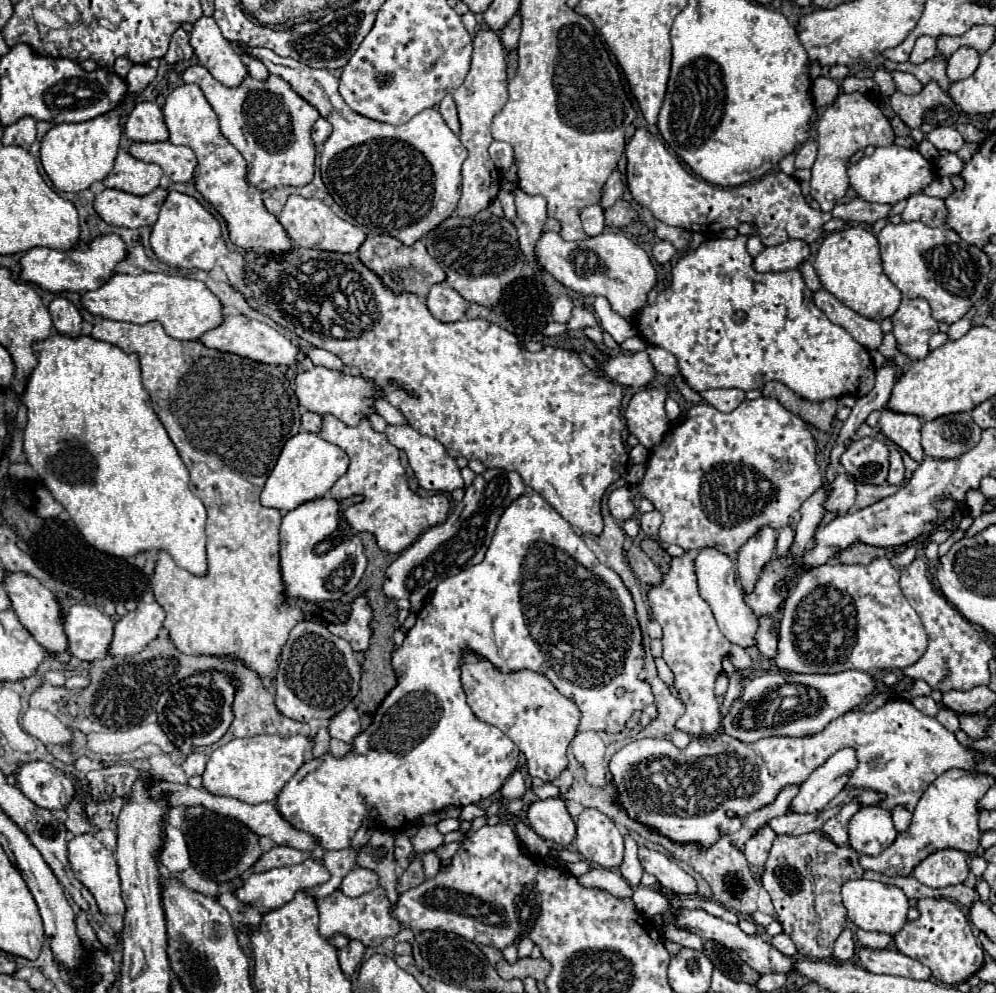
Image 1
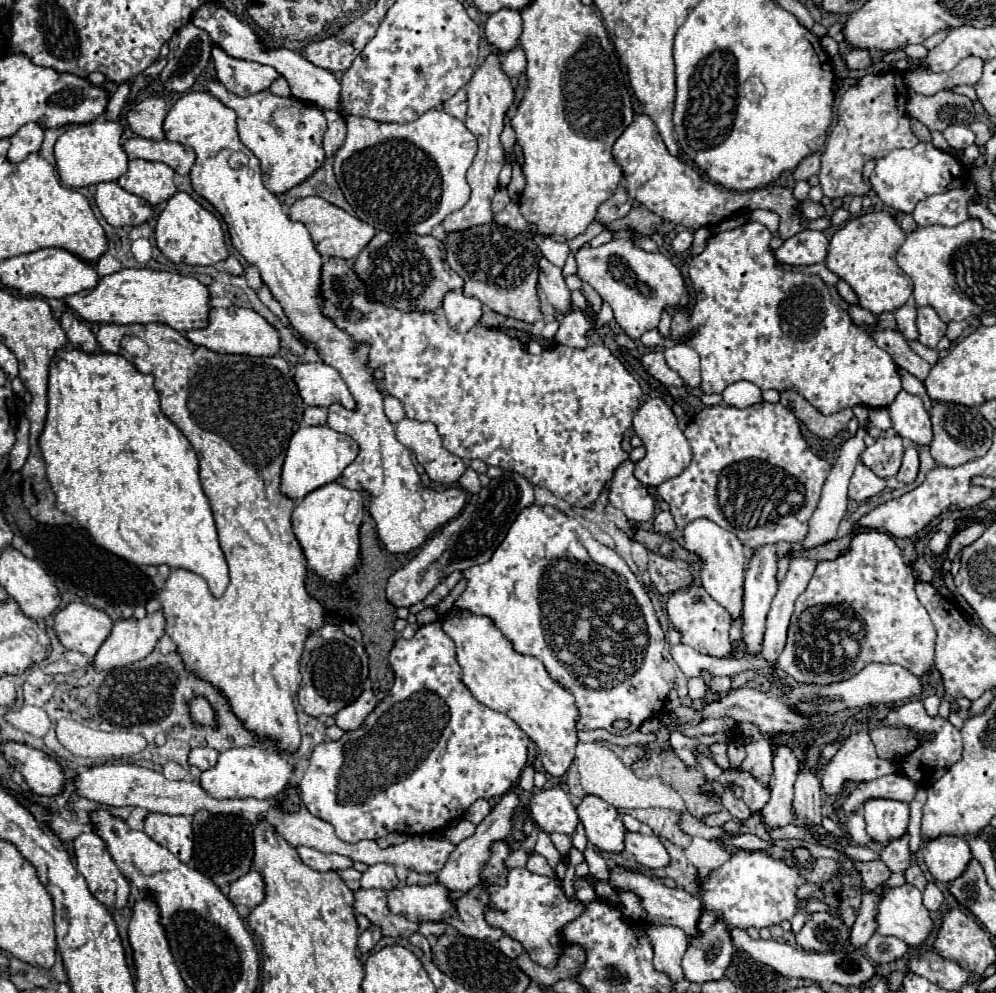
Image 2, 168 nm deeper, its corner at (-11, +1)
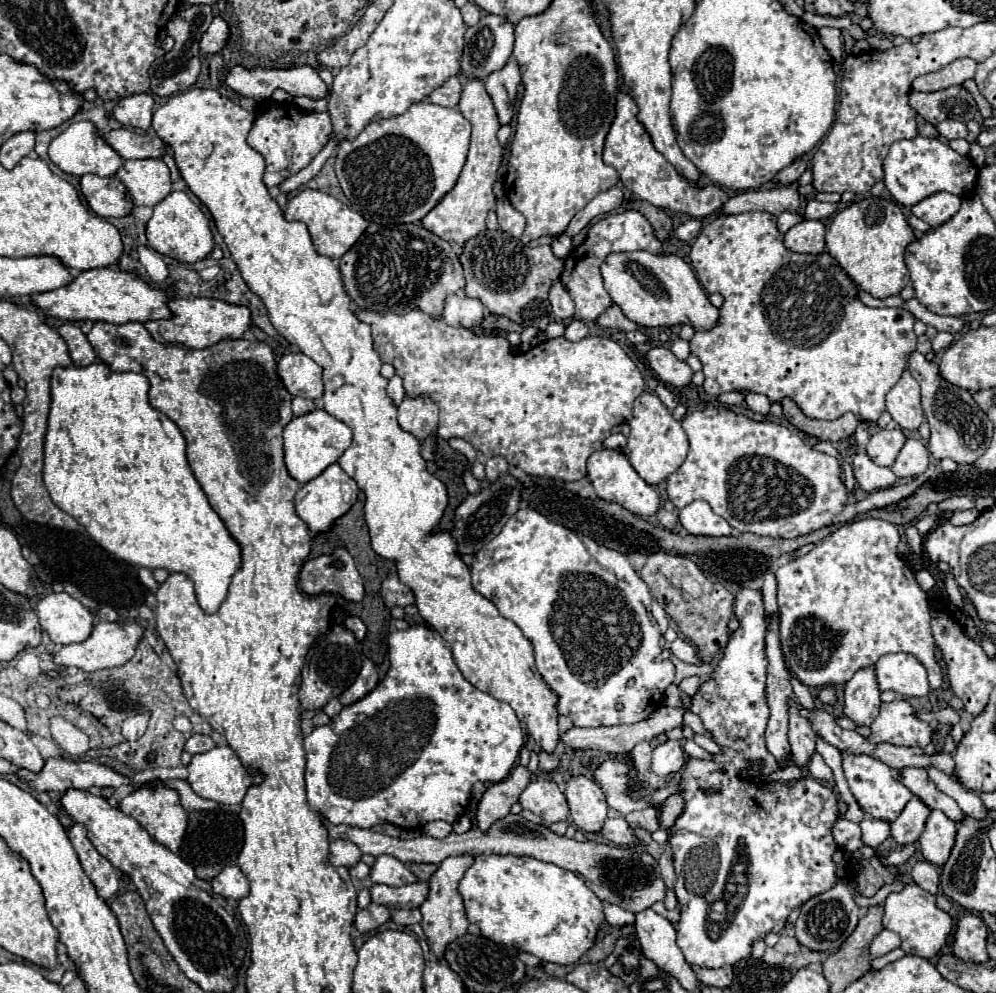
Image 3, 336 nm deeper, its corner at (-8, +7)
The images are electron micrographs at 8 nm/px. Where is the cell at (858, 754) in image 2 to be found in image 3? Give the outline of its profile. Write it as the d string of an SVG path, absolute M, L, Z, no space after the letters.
M862 667L844 685L844 715L858 725L870 725L880 709L880 689L874 667Z

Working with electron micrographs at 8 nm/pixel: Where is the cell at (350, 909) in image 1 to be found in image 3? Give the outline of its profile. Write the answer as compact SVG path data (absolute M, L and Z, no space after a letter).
M396 909L392 913L392 919L398 925L412 925L412 923L420 923L422 921L422 913L420 913L420 909Z

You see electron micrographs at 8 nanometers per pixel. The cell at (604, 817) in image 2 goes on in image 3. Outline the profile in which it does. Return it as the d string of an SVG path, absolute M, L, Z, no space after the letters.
M576 775L566 783L564 795L568 799L572 821L578 829L598 833L608 813L608 803L602 789L592 779Z

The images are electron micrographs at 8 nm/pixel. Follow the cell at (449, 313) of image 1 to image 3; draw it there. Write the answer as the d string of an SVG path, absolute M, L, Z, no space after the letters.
M454 293L446 299L442 319L452 327L476 327L482 323L486 311L484 305L476 299L466 297L464 293Z

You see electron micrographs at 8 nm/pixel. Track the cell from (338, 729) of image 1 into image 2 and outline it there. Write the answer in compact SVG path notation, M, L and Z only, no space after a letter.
M363 691L363 695L361 695L355 703L343 707L343 711L339 711L339 713L335 715L337 727L341 727L343 731L359 729L359 727L363 725L365 717L375 709L375 705L377 705L375 693L373 693L373 691Z

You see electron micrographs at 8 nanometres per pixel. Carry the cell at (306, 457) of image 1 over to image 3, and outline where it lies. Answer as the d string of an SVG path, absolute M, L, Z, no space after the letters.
M314 409L310 413L304 413L300 417L294 417L284 427L284 455L286 455L286 467L288 473L298 483L308 483L310 479L318 477L328 465L336 463L338 457L348 449L352 443L352 431L346 423L332 417L324 409Z

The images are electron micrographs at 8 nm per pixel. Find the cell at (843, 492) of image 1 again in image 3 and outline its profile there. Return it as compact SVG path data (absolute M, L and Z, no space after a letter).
M858 451L854 461L852 461L852 467L854 467L854 477L856 477L856 483L864 489L864 491L876 491L876 489L886 489L890 485L896 483L896 475L888 469L888 467L880 467L876 465L868 455L866 451Z

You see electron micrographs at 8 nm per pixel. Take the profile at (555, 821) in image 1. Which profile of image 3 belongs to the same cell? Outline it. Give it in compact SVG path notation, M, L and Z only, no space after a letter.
M534 779L520 793L522 809L530 809L534 815L542 817L548 825L556 821L566 821L568 803L558 785L550 779Z

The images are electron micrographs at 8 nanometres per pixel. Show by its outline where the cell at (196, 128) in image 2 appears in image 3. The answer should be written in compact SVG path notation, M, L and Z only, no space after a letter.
M188 89L184 93L172 95L160 109L154 111L152 129L166 145L172 147L174 161L180 169L182 179L212 213L216 229L224 237L230 257L234 259L250 291L256 293L266 305L274 329L284 339L298 345L304 355L312 357L324 369L324 409L334 417L340 417L340 421L344 421L354 433L352 445L342 453L338 463L366 495L364 519L370 533L372 549L382 559L390 559L396 563L398 579L412 589L422 619L432 623L436 631L450 643L454 661L462 675L476 689L508 703L516 711L518 721L526 725L538 747L552 753L560 739L556 711L558 697L540 677L534 665L530 641L510 619L498 613L496 605L490 599L474 591L470 567L458 555L458 543L452 533L434 533L448 505L446 485L432 473L428 473L426 461L420 455L420 441L412 433L404 431L396 421L398 409L386 393L388 379L380 375L382 361L378 351L374 349L370 325L360 321L352 311L350 297L344 291L338 267L332 263L330 257L322 257L314 251L308 227L304 223L284 219L278 203L270 197L266 185L262 183L264 159L246 143L254 119L256 117L252 113L244 111L240 105L222 97L214 89Z

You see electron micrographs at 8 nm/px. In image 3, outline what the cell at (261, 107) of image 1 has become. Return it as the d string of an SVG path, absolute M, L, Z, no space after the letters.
M268 101L264 105L264 111L256 117L254 127L248 135L248 145L256 149L266 161L264 185L276 187L284 179L304 169L328 143L330 133L332 133L332 123L328 113L304 113L290 103Z

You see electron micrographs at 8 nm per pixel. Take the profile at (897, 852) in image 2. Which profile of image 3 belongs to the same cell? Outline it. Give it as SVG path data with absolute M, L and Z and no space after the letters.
M912 797L900 817L892 823L892 839L896 843L912 843L918 841L918 837L924 831L924 823L930 815L930 807L920 799Z

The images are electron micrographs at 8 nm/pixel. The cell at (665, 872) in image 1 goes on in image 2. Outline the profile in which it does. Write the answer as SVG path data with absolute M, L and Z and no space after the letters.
M627 833L625 851L633 853L641 865L651 867L651 869L663 869L671 863L671 857L669 857L665 845L655 835Z

